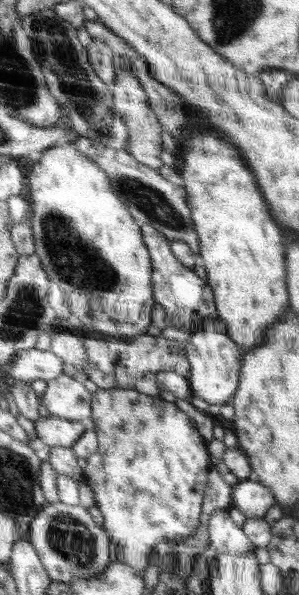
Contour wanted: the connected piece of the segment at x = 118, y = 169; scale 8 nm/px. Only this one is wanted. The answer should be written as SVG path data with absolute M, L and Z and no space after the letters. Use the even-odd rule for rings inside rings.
M74 136L72 143L87 158L93 159L111 180L114 193L127 205L135 222L156 228L165 238L171 241L181 241L191 247L197 256L201 254L199 241L195 232L191 213L186 203L184 186L175 186L166 180L159 171L141 164L126 150L103 146L93 139Z

